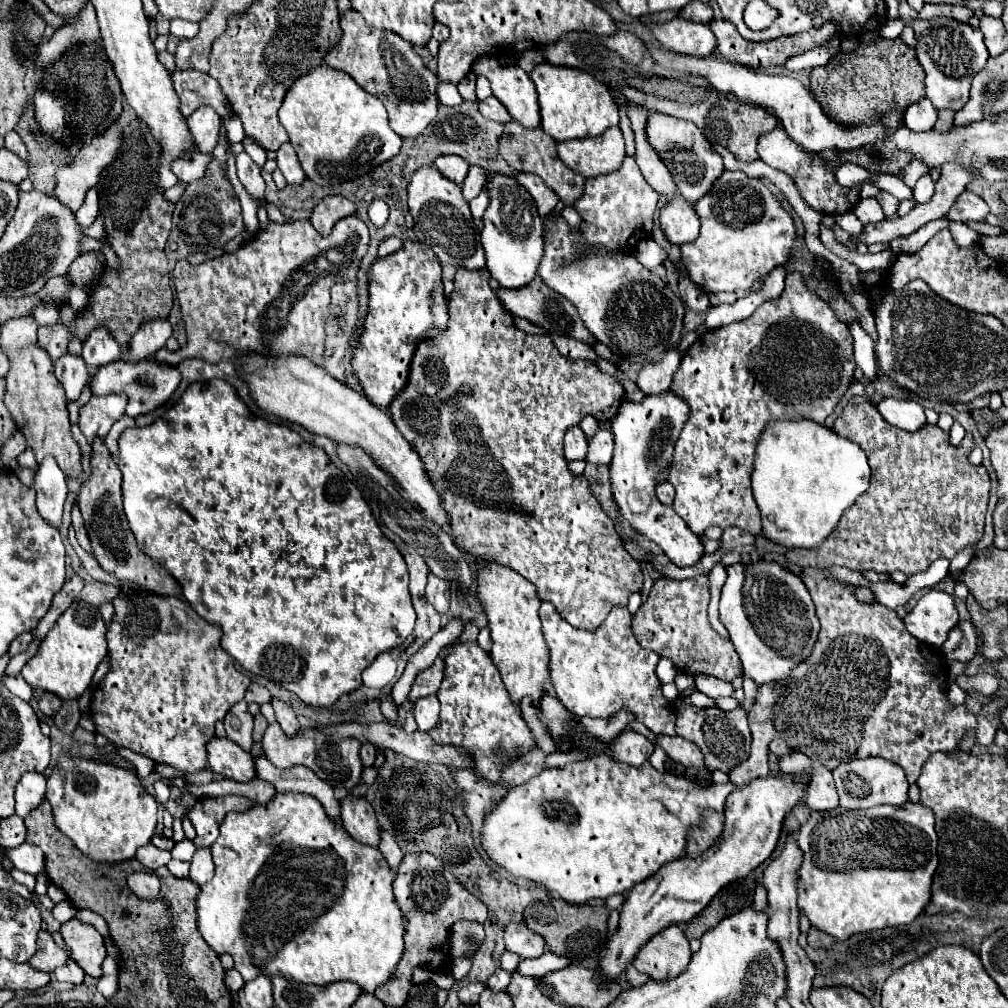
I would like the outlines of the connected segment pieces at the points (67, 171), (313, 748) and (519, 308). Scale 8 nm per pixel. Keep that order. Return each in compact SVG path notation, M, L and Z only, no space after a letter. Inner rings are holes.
M113 124L113 126L107 130L107 134L95 136L93 142L91 142L89 146L83 146L69 164L59 166L59 168L55 170L55 190L53 190L53 196L55 196L63 206L67 206L71 212L77 212L79 206L83 204L85 192L99 182L103 168L115 158L119 146L121 146L121 128L119 128L119 124Z
M275 721L269 724L265 736L263 736L263 750L265 756L277 766L277 768L293 768L297 764L311 768L321 780L325 780L329 786L337 790L353 790L361 782L363 762L359 756L361 742L353 738L345 740L331 740L325 738L325 734L317 734L317 730L305 730L301 738L289 738L281 732L279 724Z
M541 278L531 280L527 286L519 288L519 290L509 290L509 288L499 288L499 300L503 304L505 310L509 310L511 314L525 318L537 326L543 326L549 334L559 334L559 336L571 336L575 340L581 340L585 344L593 344L595 338L589 334L589 330L585 330L575 306L561 298L561 294L557 294L555 290L551 290L549 286L545 286L545 282L541 282Z

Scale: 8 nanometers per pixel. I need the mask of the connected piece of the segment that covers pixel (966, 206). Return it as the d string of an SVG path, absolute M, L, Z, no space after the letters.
M965 190L963 194L959 194L955 204L951 206L947 218L953 222L967 222L967 220L983 222L983 218L987 214L989 214L989 206L985 204L985 200L973 192Z

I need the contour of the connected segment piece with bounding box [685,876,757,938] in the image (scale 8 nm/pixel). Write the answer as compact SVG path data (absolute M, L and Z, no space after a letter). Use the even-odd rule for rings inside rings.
M753 876L727 884L727 888L723 888L701 914L697 914L691 922L687 922L685 928L687 938L701 938L707 930L715 928L717 922L721 922L723 918L749 908L753 904L755 888L757 880Z

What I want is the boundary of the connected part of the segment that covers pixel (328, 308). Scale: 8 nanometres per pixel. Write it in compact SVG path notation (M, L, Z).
M357 216L339 220L329 236L321 236L309 220L289 224L269 222L253 240L231 254L199 266L179 260L173 270L173 284L185 320L187 344L175 352L161 348L153 358L177 366L187 358L201 358L211 364L237 364L237 356L249 350L261 354L297 354L321 366L329 376L345 380L345 356L357 324L357 270L367 252L367 244L367 226Z

